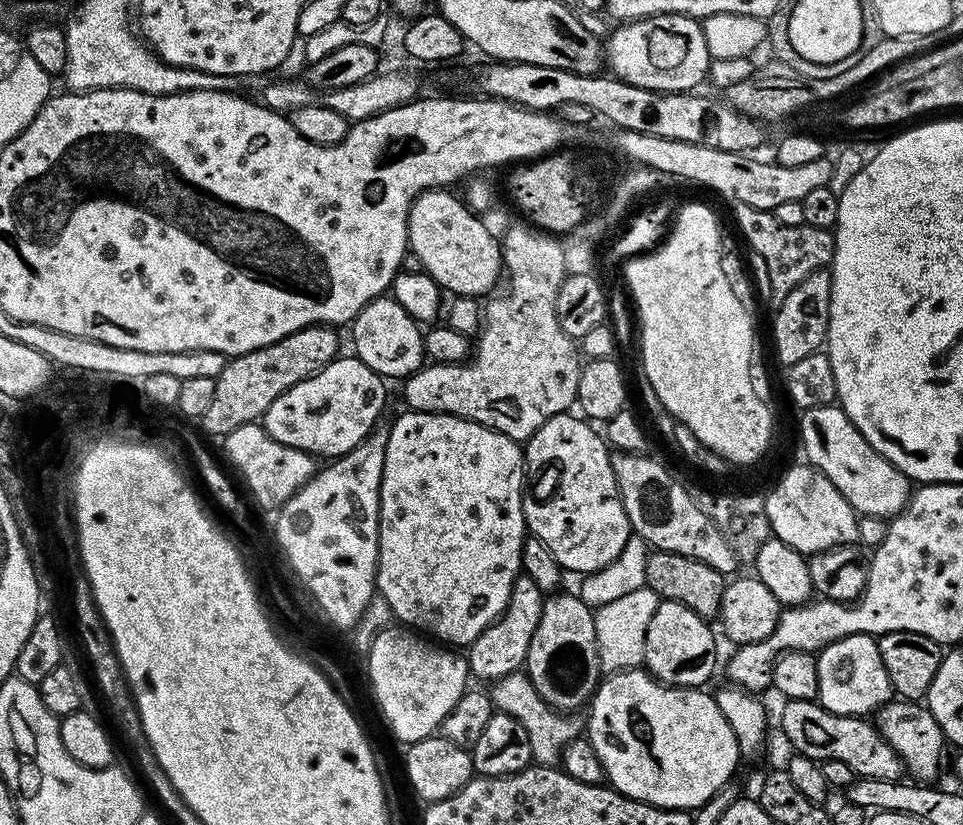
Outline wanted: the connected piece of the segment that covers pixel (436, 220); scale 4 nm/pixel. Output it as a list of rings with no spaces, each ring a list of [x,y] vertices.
[[[443,187],[421,192],[408,208],[411,255],[417,265],[432,276],[433,282],[441,289],[449,288],[452,296],[487,297],[501,279],[501,241],[492,237],[491,230],[480,220],[483,219],[467,207],[457,193],[455,196],[452,190]]]

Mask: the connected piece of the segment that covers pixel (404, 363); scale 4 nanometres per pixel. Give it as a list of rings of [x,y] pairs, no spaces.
[[[391,295],[378,296],[366,306],[362,306],[362,310],[352,320],[350,331],[352,331],[353,348],[351,348],[351,351],[356,359],[362,361],[366,366],[370,366],[370,370],[374,370],[379,376],[385,378],[393,376],[397,382],[400,382],[409,376],[413,376],[419,368],[425,367],[424,332],[421,325]]]

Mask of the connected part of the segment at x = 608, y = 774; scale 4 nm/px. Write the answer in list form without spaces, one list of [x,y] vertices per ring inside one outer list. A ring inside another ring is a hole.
[[[640,668],[605,675],[592,694],[587,712],[586,738],[602,762],[607,783],[631,800],[659,808],[698,809],[731,781],[728,779],[735,774],[736,763],[742,760],[734,730],[718,710],[711,691],[661,684]]]

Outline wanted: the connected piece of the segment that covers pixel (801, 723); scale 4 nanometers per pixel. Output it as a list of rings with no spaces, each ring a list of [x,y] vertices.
[[[788,700],[785,705],[780,712],[780,728],[792,743],[793,753],[817,762],[846,762],[846,766],[850,766],[850,770],[854,770],[860,778],[901,779],[901,758],[871,719],[839,716],[826,710],[816,700]]]

